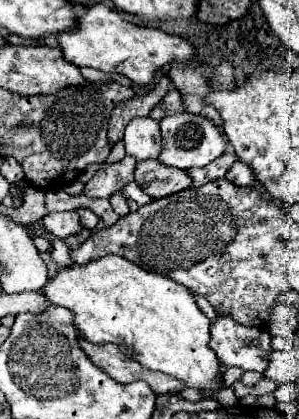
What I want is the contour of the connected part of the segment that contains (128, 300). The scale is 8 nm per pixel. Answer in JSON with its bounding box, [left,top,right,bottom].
[40,255,222,393]

